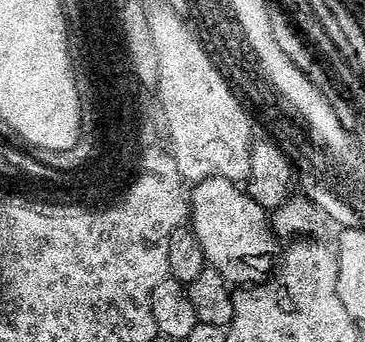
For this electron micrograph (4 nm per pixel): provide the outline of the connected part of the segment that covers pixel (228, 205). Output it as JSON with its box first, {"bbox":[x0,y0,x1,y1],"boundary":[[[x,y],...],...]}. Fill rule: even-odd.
{"bbox":[191,176,279,286],"boundary":[[[212,176],[196,181],[191,188],[191,227],[199,246],[203,246],[206,265],[215,270],[233,286],[252,286],[272,277],[279,263],[279,237],[268,226],[268,214],[242,187],[240,183],[222,176]]]}

